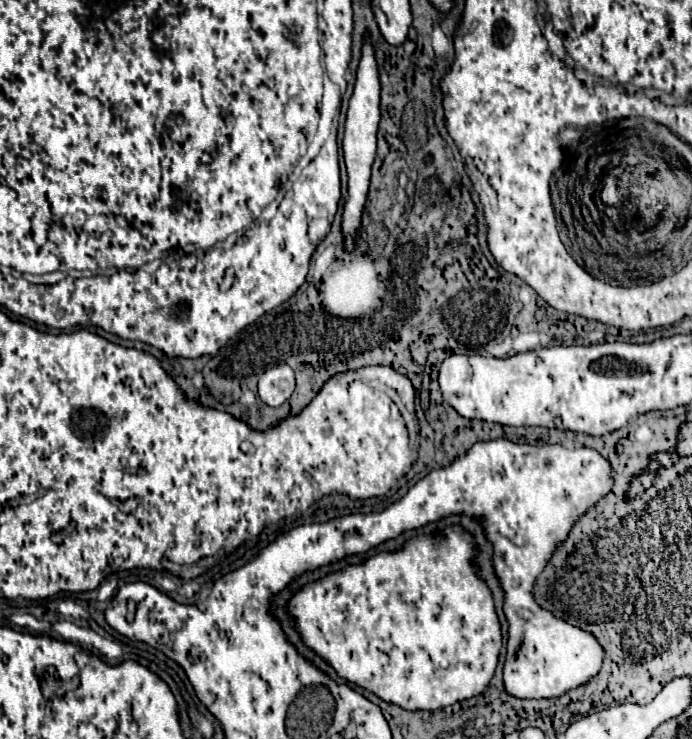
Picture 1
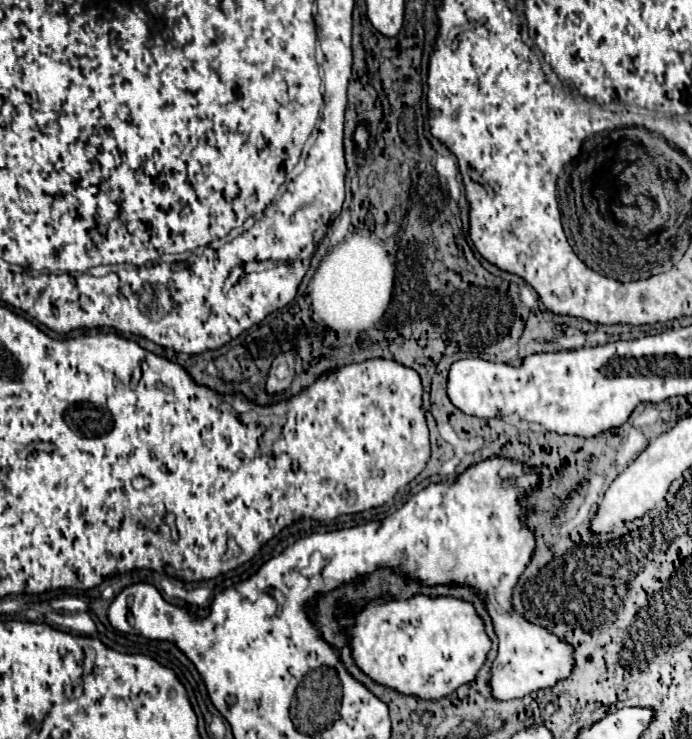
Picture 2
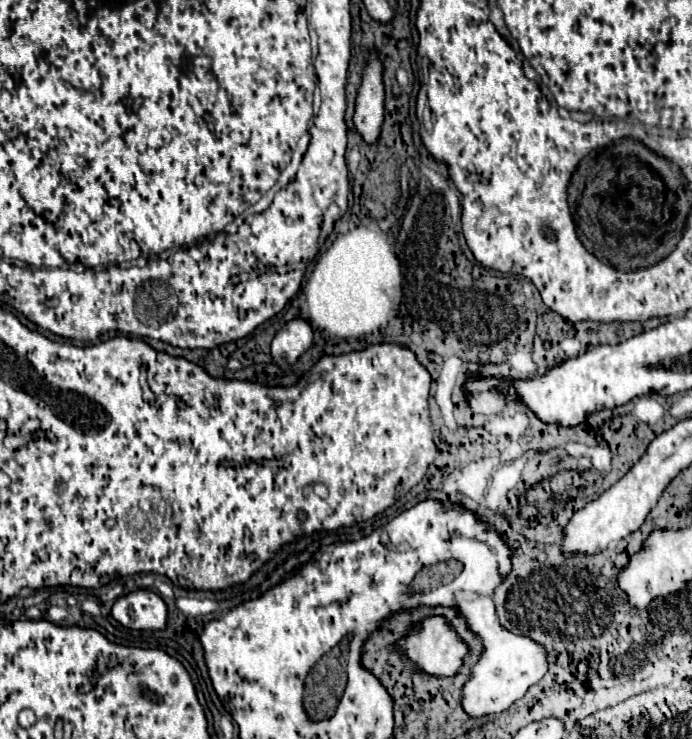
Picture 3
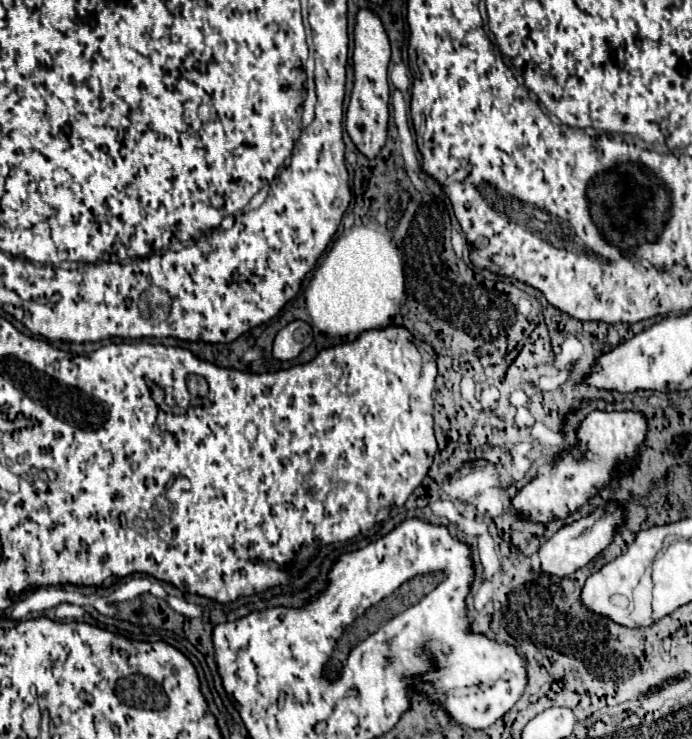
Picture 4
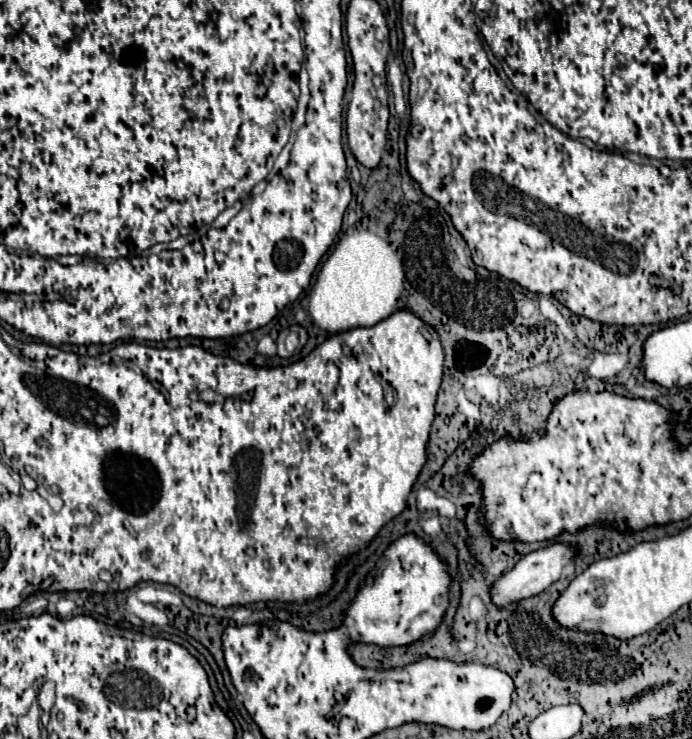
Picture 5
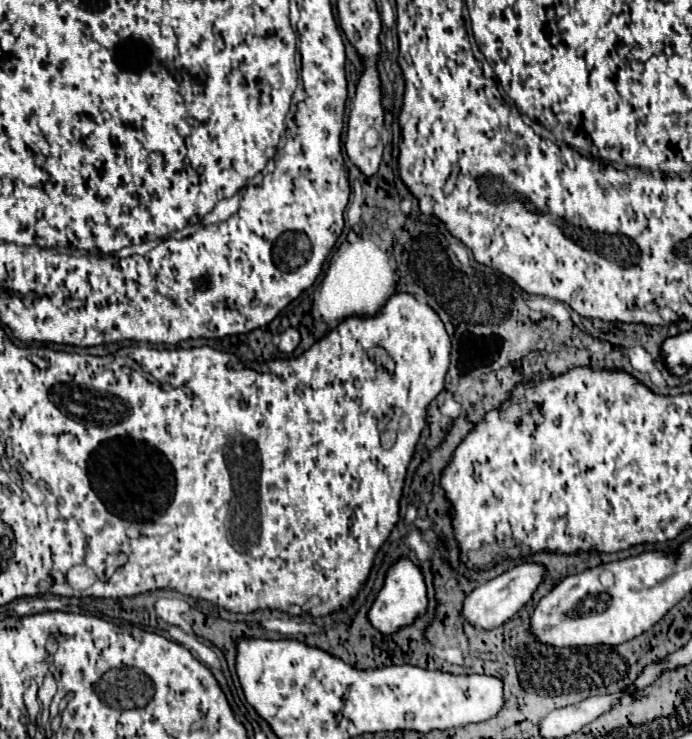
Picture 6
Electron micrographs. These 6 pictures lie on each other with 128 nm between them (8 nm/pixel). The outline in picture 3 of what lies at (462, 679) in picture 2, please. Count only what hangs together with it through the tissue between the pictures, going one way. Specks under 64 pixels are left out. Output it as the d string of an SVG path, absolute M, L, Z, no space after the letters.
M426 616L418 624L412 624L408 632L404 632L396 640L396 650L400 656L404 656L410 664L414 664L420 672L428 676L438 678L450 678L456 676L470 652L468 644L456 634L456 630L448 624L446 616Z

